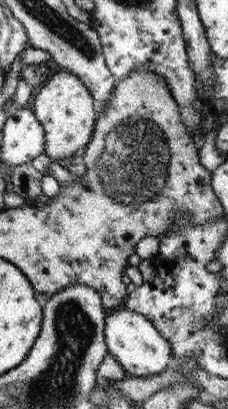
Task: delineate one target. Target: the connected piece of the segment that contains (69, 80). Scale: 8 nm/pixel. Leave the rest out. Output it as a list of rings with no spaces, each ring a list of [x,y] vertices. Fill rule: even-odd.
[[[61,71],[55,75],[51,75],[33,101],[32,112],[35,114],[37,121],[43,126],[43,130],[45,130],[44,153],[53,161],[69,158],[69,156],[77,154],[79,150],[85,150],[94,133],[96,118],[99,114],[99,110],[95,108],[92,94],[77,76],[74,76],[71,72],[69,73]]]

